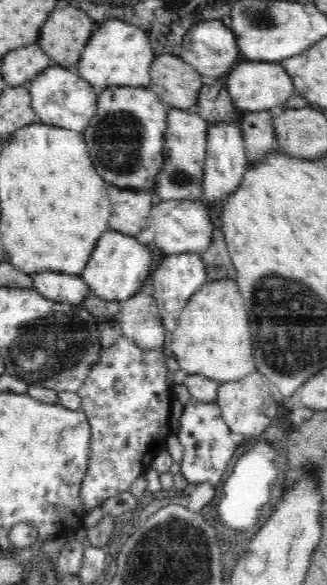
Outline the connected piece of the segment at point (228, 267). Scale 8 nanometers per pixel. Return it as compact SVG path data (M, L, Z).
M214 229L214 235L209 247L196 253L204 261L207 282L220 279L236 279L235 266L231 261L222 231Z

